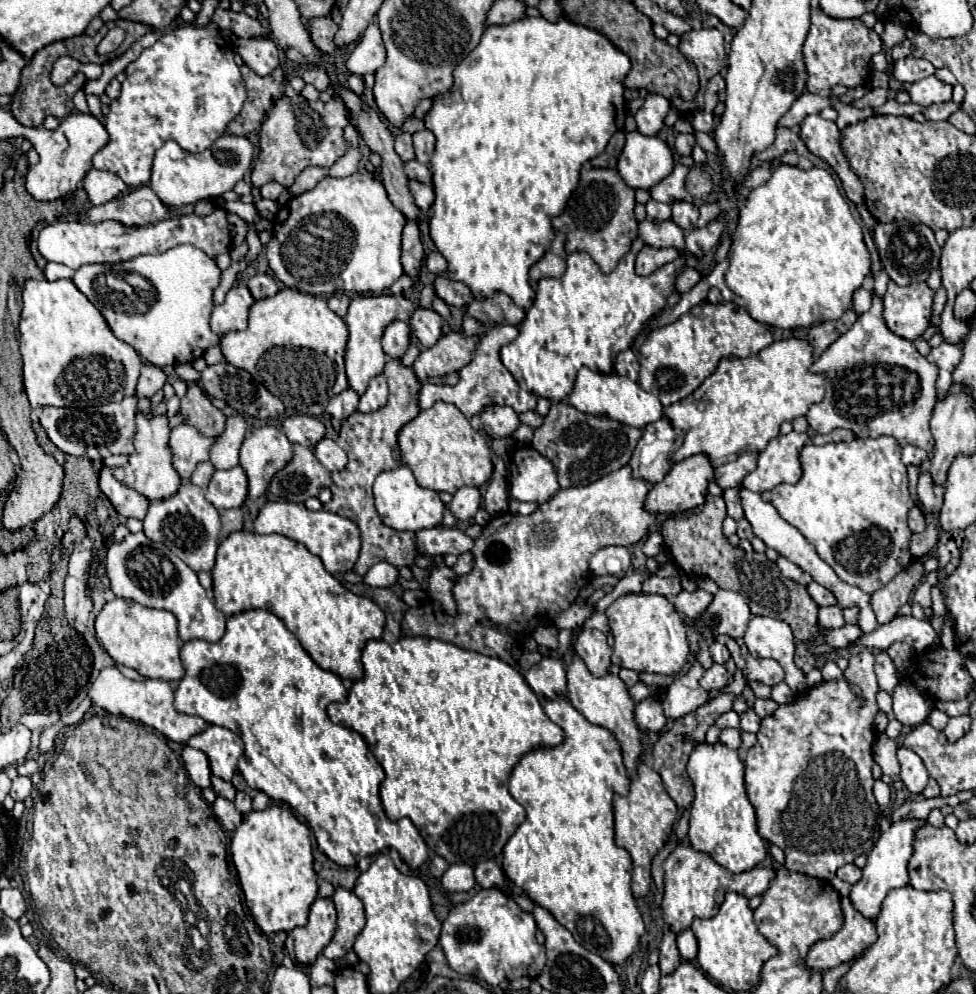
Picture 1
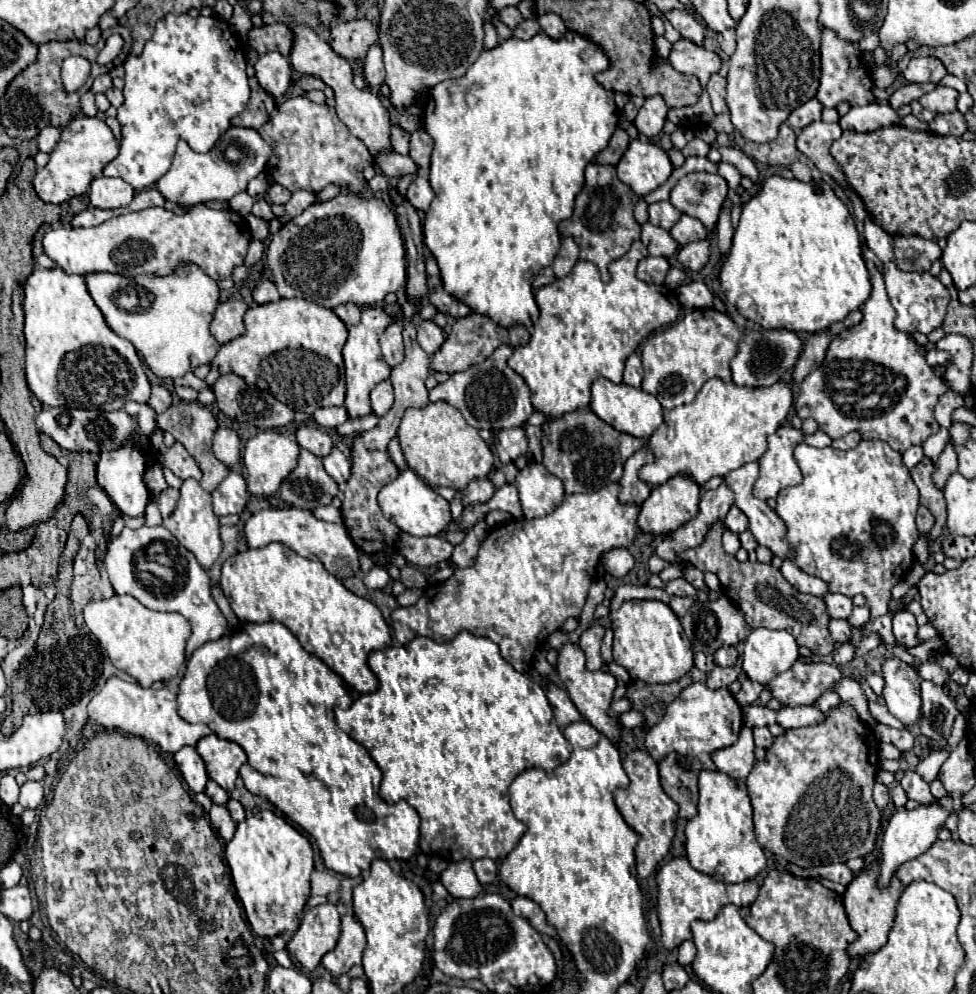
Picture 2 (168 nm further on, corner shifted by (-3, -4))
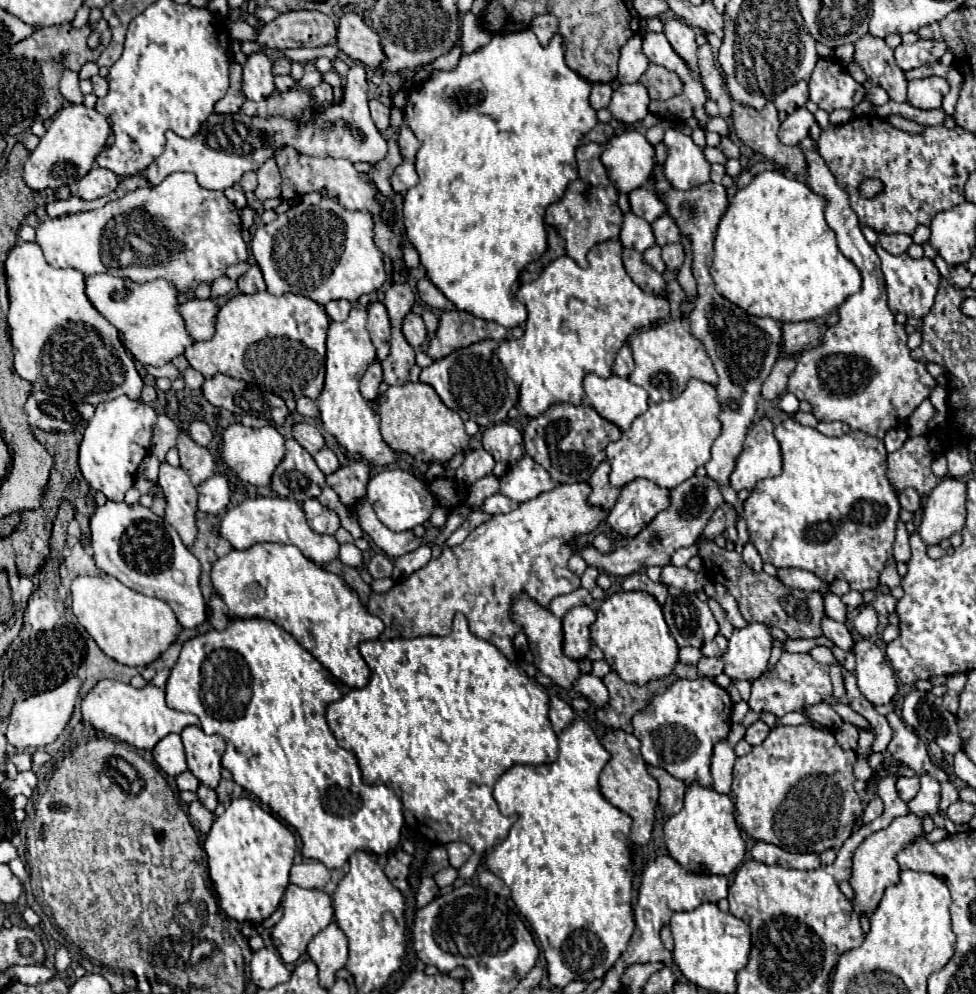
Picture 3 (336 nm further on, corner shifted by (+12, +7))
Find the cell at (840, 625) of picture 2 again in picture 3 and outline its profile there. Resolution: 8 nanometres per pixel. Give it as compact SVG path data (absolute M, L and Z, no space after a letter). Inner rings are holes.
M824 617L822 619L822 631L824 631L824 637L828 641L832 641L834 645L838 645L840 649L844 649L846 653L850 653L850 649L854 647L854 639L852 639L852 633L848 631L848 627L840 621L834 621L830 617Z

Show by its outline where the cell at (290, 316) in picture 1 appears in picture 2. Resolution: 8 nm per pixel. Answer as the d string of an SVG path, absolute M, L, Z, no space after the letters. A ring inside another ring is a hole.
M281 298L279 302L251 306L243 322L245 334L223 344L211 362L219 374L237 374L247 384L271 392L279 402L307 414L323 406L343 406L345 370L341 350L347 328L333 310L303 298Z

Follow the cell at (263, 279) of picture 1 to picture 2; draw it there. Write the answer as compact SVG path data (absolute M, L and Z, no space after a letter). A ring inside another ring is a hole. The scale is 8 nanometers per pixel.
M261 280L252 291L252 297L257 304L267 304L267 302L277 302L281 296L277 292L277 286L271 280Z

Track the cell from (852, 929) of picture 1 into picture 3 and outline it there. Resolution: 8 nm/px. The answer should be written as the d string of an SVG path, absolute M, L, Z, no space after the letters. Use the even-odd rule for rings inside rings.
M904 815L904 817L896 817L888 829L882 829L878 833L872 833L870 837L866 837L862 841L862 845L854 851L852 857L852 875L850 875L850 887L854 889L854 899L852 899L852 907L856 911L856 915L872 915L884 895L884 889L888 885L896 885L900 869L896 865L894 855L904 849L904 845L908 845L908 841L912 841L912 837L918 837L922 833L922 819L912 817L912 815Z

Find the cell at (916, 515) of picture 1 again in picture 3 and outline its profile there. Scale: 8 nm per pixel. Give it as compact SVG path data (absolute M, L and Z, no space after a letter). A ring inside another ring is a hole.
M904 489L904 491L900 491L898 499L900 499L902 509L906 509L906 511L912 511L912 513L914 513L914 511L920 509L920 495L918 495L914 489Z

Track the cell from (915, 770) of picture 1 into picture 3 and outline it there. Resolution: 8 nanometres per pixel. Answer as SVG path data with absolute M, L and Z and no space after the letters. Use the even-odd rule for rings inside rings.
M916 775L914 777L900 777L896 783L896 789L898 789L898 795L902 801L910 801L920 789L920 779Z

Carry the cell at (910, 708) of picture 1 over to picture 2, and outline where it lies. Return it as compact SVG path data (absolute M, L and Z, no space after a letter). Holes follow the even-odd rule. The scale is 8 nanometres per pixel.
M887 658L883 660L881 674L885 680L881 696L887 704L887 710L905 726L915 724L921 716L921 690L917 670L897 658Z

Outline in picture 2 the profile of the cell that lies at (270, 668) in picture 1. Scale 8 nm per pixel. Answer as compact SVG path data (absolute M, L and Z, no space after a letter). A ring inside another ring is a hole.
M275 620L243 624L239 630L197 648L187 662L179 686L179 716L183 720L203 722L213 730L213 734L231 740L245 750L247 762L241 766L239 776L247 790L267 798L285 816L311 834L327 868L357 878L357 868L369 870L369 864L375 858L407 860L415 854L419 844L419 814L405 800L399 800L397 804L381 800L381 770L367 750L335 724L333 708L351 706L351 702L351 688L345 680L323 664L323 660L309 654L295 634Z

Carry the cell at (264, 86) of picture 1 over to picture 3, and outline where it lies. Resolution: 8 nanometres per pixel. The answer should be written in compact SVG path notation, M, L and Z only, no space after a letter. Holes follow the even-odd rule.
M232 61L232 65L230 65L230 89L216 103L214 111L216 113L238 113L244 101L246 101L246 95L242 91L242 67Z

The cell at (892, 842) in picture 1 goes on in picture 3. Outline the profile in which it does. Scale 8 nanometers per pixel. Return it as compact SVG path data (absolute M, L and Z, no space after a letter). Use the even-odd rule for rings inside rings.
M922 775L920 777L920 791L914 799L908 801L908 809L912 815L916 817L934 817L938 811L938 805L940 805L940 783L936 779L932 779L930 775Z

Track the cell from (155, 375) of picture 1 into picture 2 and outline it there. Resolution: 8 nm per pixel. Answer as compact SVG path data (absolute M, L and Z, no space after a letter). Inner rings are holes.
M153 386L149 406L151 406L157 414L159 414L159 412L165 412L165 410L171 406L171 402L173 402L171 392L169 392L165 386Z

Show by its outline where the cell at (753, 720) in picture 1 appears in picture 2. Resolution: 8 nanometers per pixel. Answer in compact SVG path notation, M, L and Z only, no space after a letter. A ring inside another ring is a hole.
M753 728L753 734L755 734L755 746L769 748L773 744L773 734L769 732L769 728Z

